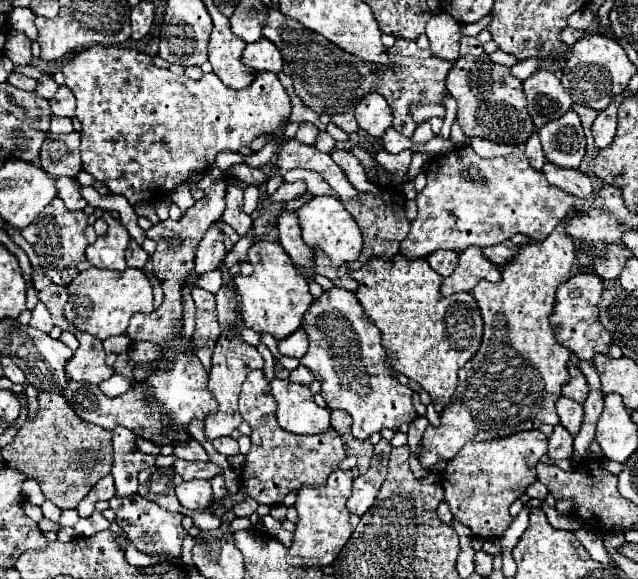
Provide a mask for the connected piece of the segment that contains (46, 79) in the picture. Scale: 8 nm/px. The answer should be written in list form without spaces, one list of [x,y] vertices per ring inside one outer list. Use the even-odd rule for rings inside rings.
[[[43,75],[43,77],[39,79],[39,85],[37,85],[35,91],[37,91],[41,97],[51,99],[51,97],[57,93],[57,89],[59,89],[59,85],[55,83],[55,79],[49,77],[49,75]]]

